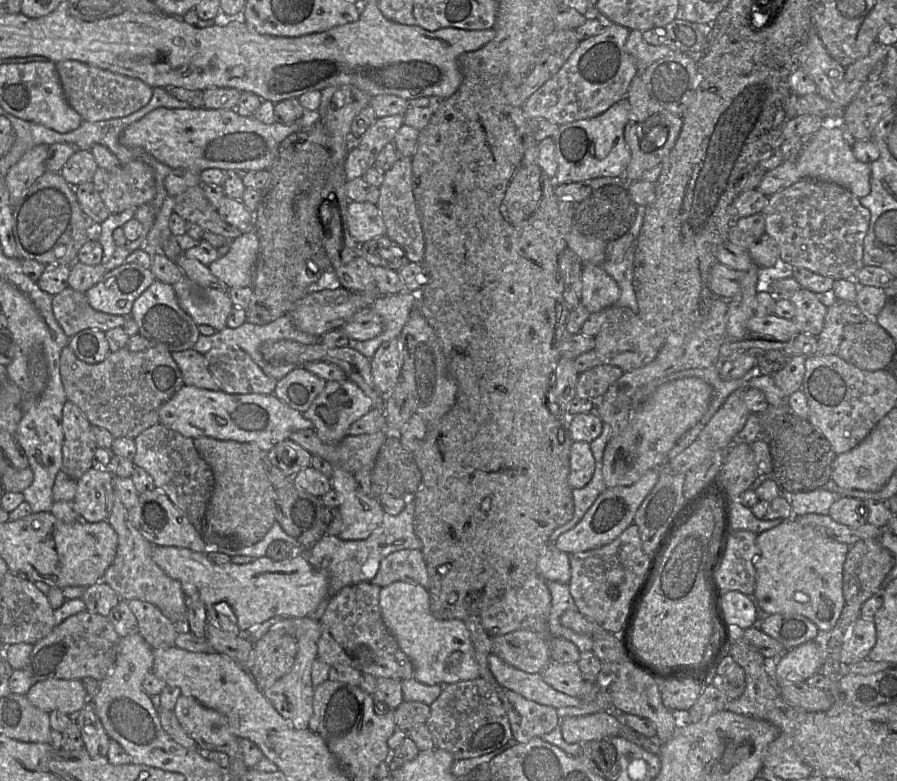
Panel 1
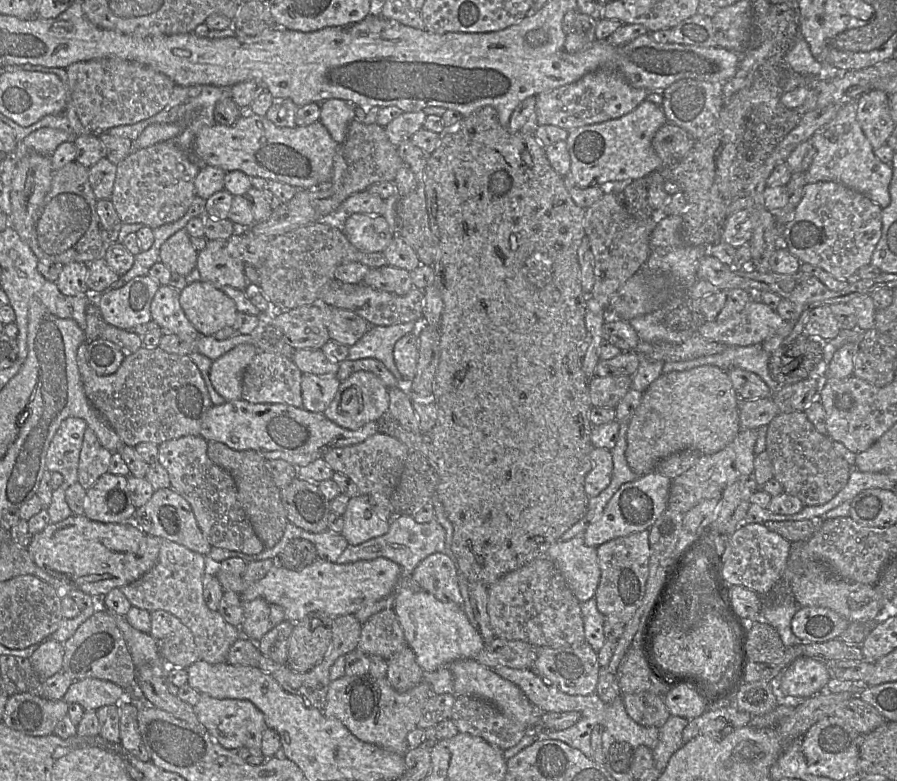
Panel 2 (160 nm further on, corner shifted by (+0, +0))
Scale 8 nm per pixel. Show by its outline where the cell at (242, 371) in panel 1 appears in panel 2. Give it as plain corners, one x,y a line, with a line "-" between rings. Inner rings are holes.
259,352
244,371
242,399
251,403
288,404
302,407
301,378
303,373
292,359
273,352

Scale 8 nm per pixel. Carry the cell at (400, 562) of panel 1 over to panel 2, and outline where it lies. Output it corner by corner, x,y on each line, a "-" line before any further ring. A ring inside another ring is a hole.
438,552
426,557
415,567
410,577
419,589
434,595
438,600
463,607
459,573
454,560
447,554

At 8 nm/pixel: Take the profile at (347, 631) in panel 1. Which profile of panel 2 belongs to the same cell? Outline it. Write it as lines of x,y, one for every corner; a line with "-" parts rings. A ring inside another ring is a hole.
384,609
362,624
356,650
368,656
378,655
389,660
406,646
404,632
396,613
392,609

